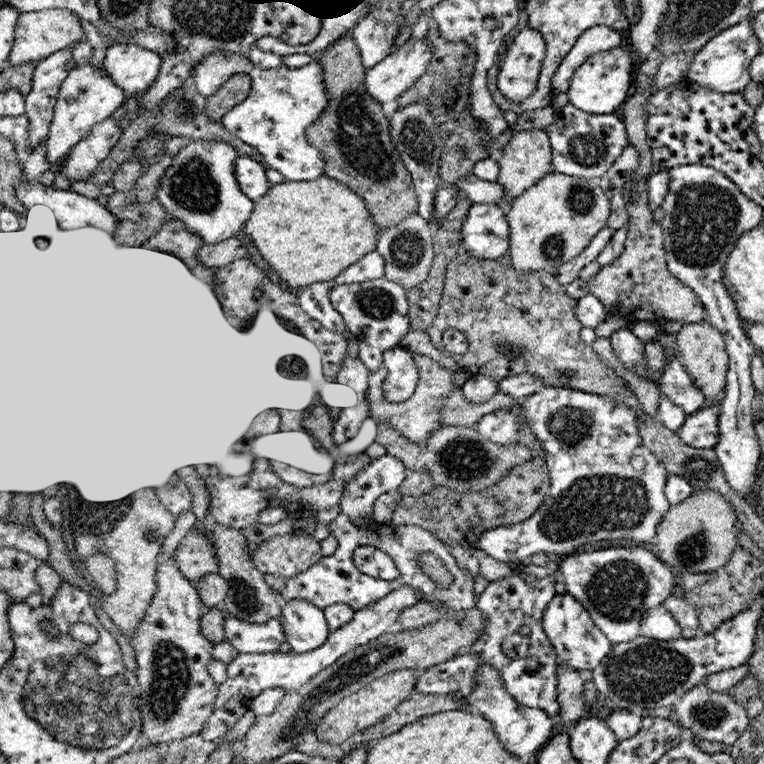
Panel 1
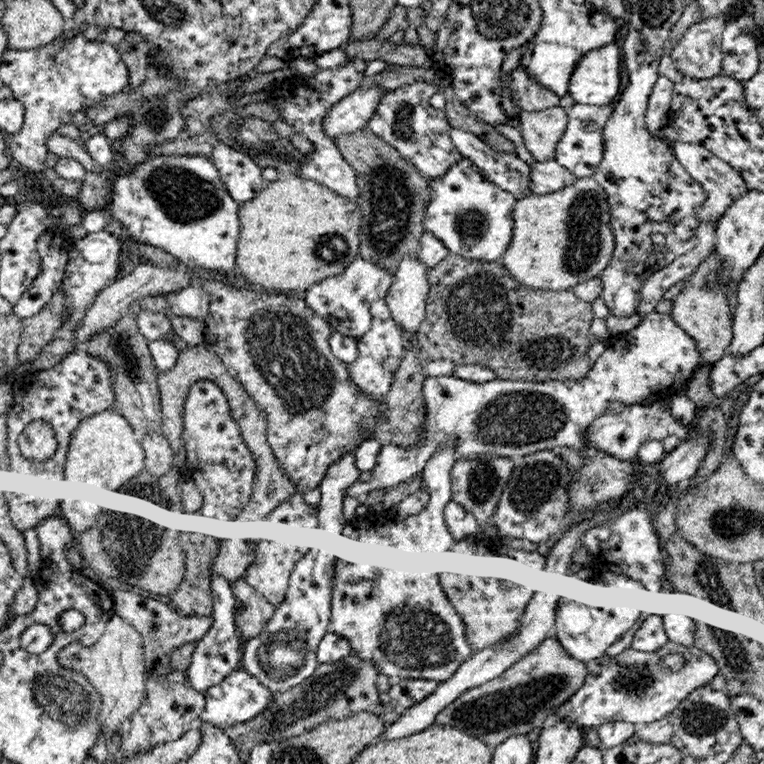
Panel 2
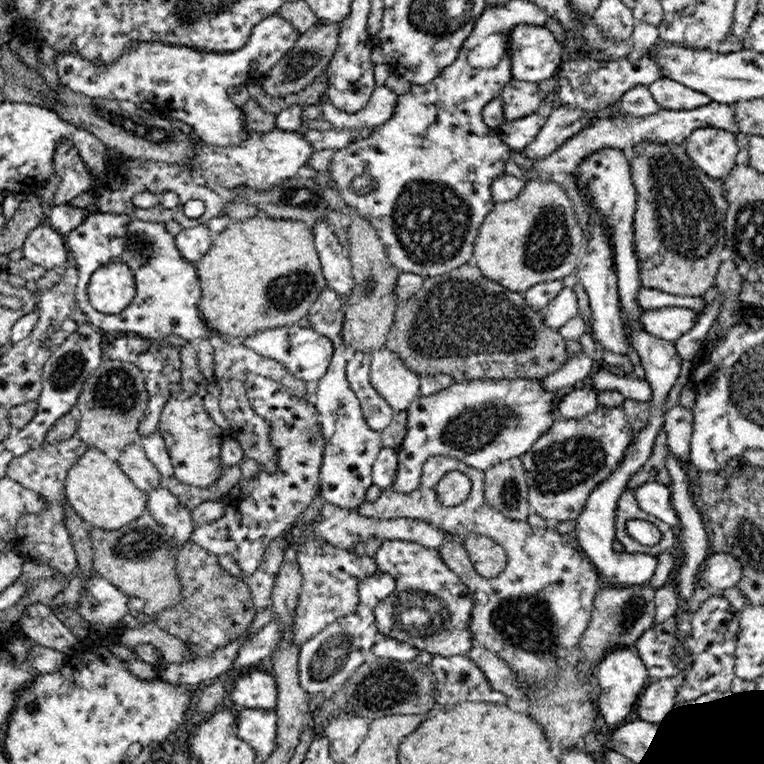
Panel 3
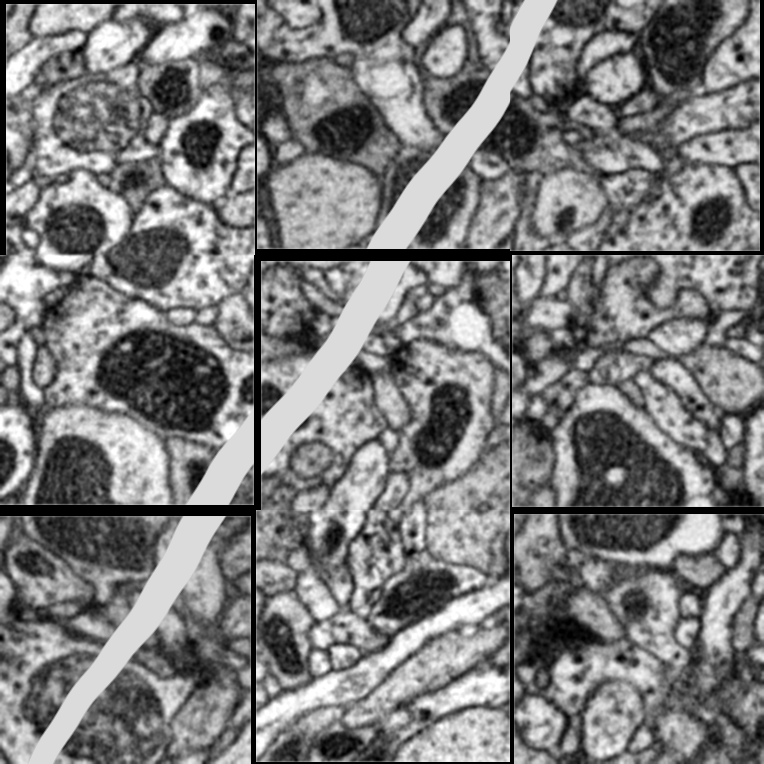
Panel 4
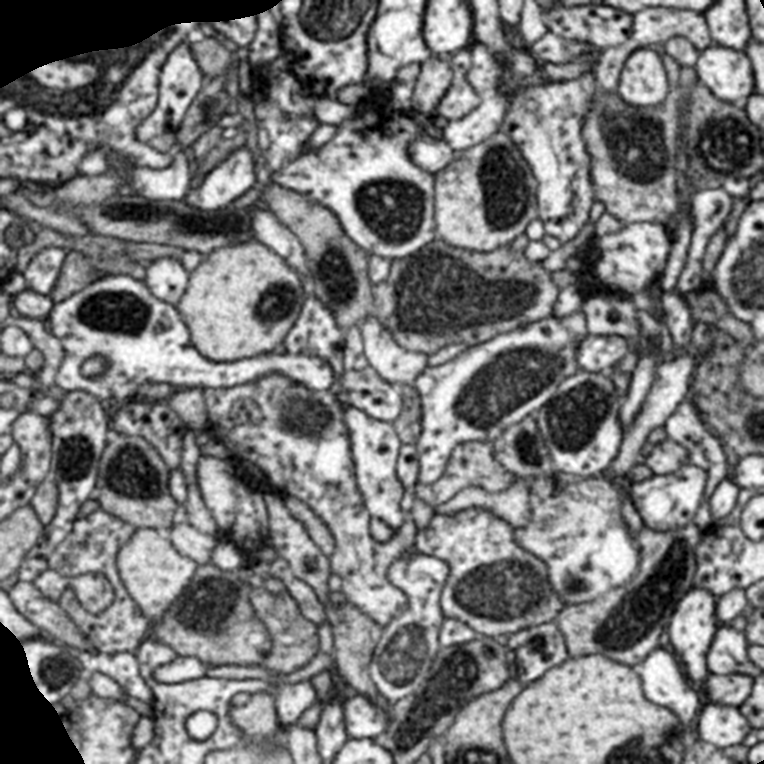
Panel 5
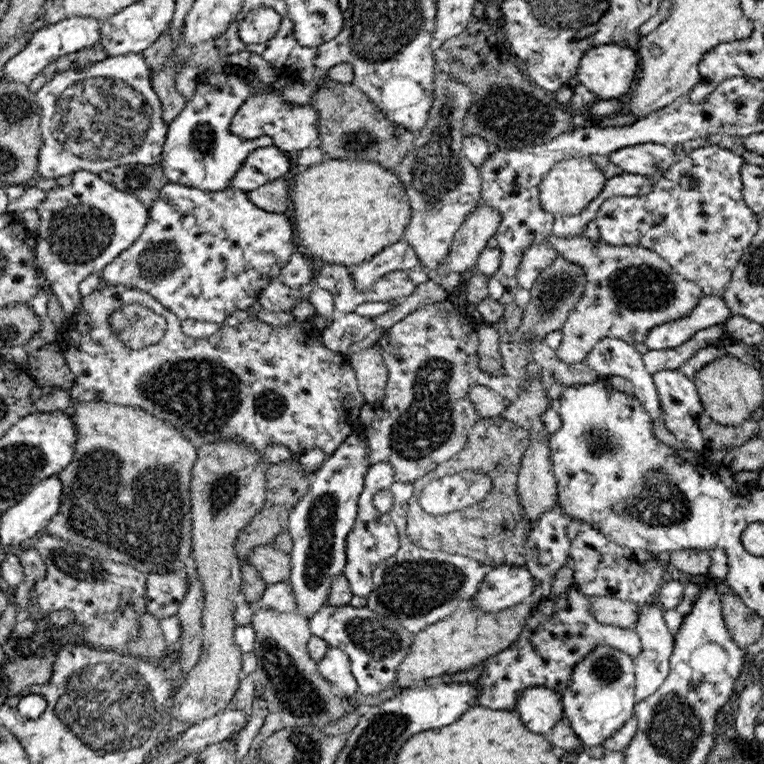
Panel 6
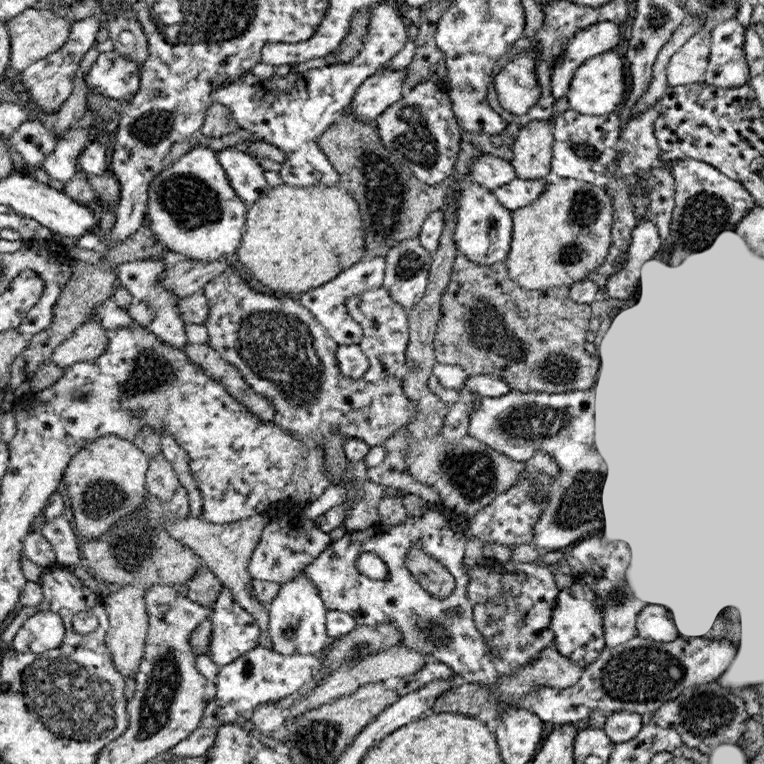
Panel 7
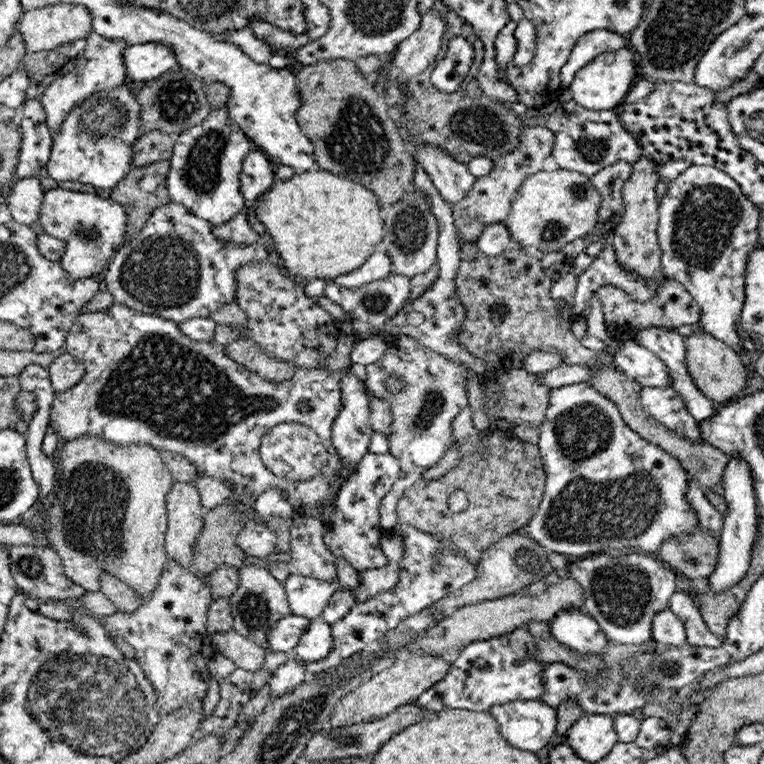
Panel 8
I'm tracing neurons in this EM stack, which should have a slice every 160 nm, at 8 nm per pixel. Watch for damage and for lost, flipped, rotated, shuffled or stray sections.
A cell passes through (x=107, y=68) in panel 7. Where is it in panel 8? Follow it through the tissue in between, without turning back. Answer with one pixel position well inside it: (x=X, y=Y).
(x=146, y=62)

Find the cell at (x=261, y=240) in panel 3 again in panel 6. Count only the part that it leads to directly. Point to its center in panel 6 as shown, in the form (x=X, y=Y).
(x=346, y=210)

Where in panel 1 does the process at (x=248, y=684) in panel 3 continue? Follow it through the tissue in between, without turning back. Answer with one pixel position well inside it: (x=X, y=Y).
(x=249, y=675)

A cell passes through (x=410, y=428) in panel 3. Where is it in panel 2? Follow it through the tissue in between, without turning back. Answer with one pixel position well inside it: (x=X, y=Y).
(x=504, y=418)

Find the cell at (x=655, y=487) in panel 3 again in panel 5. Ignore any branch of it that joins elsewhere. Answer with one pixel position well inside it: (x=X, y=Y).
(x=683, y=425)

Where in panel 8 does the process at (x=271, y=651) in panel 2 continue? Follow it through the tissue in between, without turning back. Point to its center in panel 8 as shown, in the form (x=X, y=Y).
(x=316, y=644)

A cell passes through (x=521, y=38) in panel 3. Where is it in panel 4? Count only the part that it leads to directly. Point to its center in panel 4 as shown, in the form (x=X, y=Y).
(x=616, y=80)

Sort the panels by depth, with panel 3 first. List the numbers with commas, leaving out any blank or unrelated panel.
3, 5, 2, 7, 1, 8, 4, 6

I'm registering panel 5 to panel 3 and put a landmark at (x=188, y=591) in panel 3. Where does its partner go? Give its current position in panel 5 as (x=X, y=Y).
(x=252, y=635)

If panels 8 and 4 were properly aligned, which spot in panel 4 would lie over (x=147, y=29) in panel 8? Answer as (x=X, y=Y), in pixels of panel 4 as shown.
(x=146, y=28)

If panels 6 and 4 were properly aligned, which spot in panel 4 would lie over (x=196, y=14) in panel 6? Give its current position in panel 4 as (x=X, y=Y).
(x=195, y=13)

